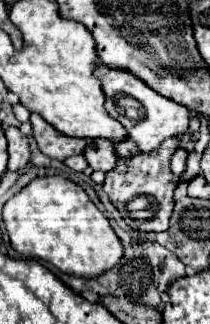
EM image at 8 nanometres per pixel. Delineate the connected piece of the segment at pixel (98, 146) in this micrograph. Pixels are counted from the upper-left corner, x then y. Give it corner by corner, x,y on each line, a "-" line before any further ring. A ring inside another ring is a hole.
90,139
82,155
86,157
88,165
94,171
104,171
104,173
112,169
116,161
116,153
114,153
110,139

